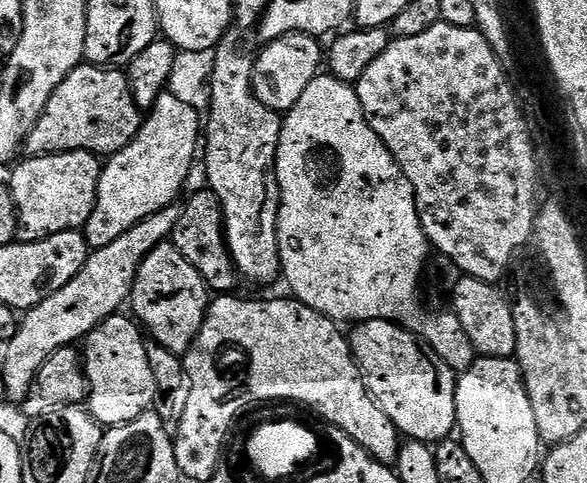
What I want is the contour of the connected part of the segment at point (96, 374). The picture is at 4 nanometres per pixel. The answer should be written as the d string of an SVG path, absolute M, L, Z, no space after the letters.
M118 313L107 317L83 340L83 366L89 383L87 406L93 418L105 429L135 421L135 417L154 406L157 398L155 376L147 361L146 336L142 328L126 315Z

